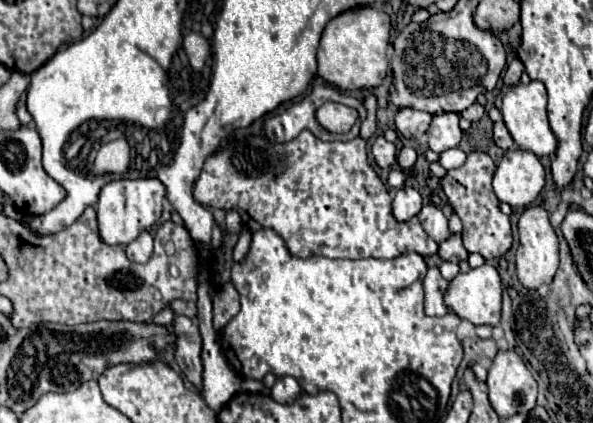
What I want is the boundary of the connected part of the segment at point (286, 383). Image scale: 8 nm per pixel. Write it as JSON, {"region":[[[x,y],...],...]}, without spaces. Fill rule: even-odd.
{"region":[[[284,376],[284,378],[276,380],[276,384],[270,392],[272,392],[272,398],[278,400],[280,404],[290,404],[290,400],[296,400],[302,390],[300,390],[298,380],[294,380],[292,376]]]}

